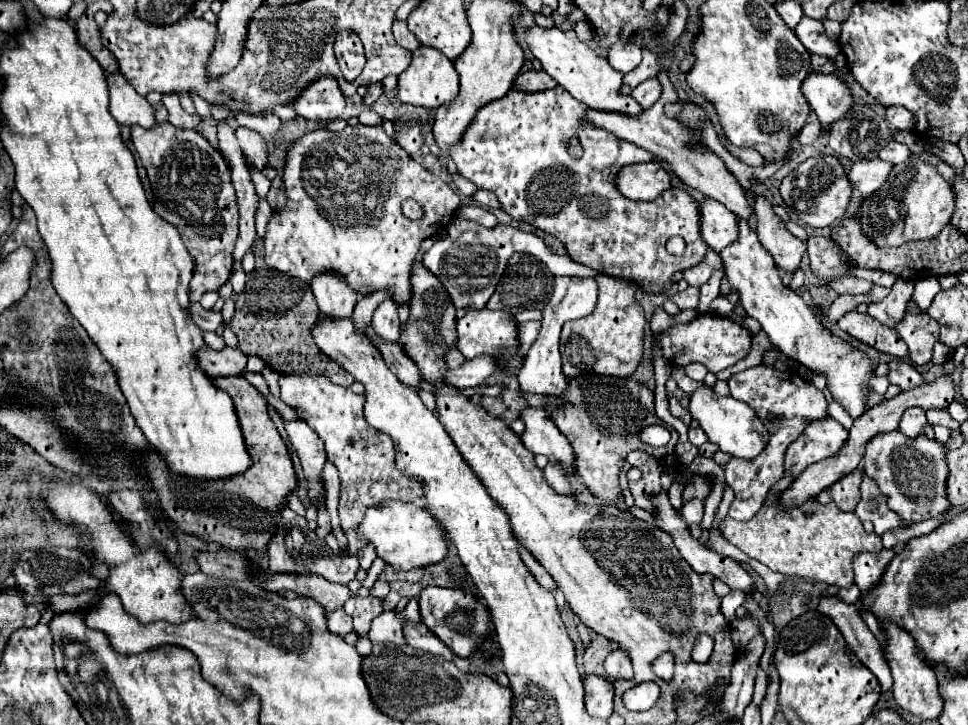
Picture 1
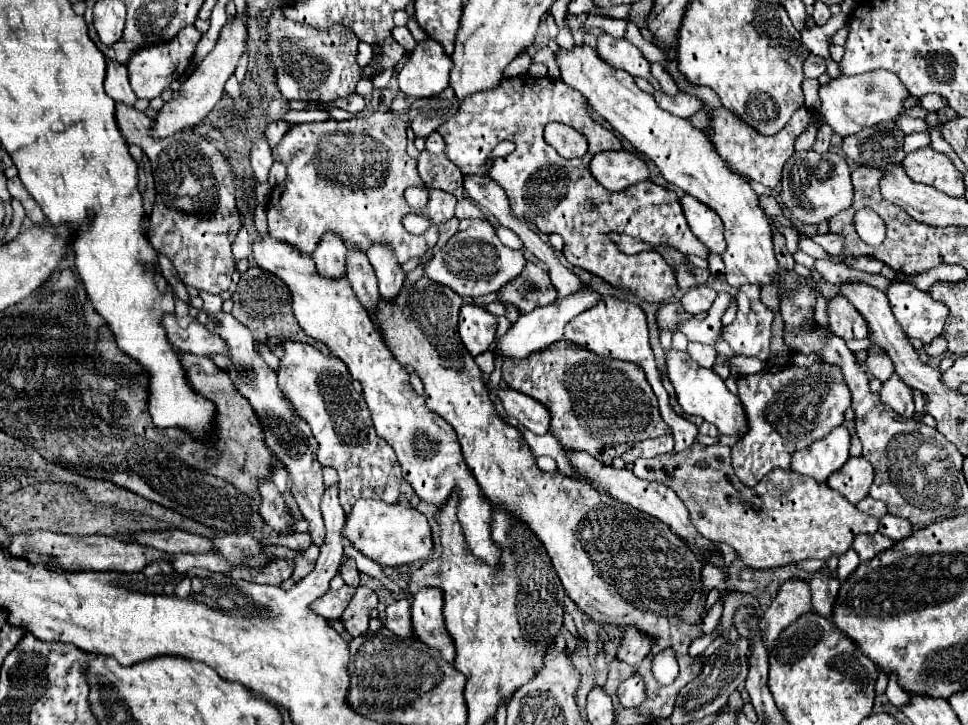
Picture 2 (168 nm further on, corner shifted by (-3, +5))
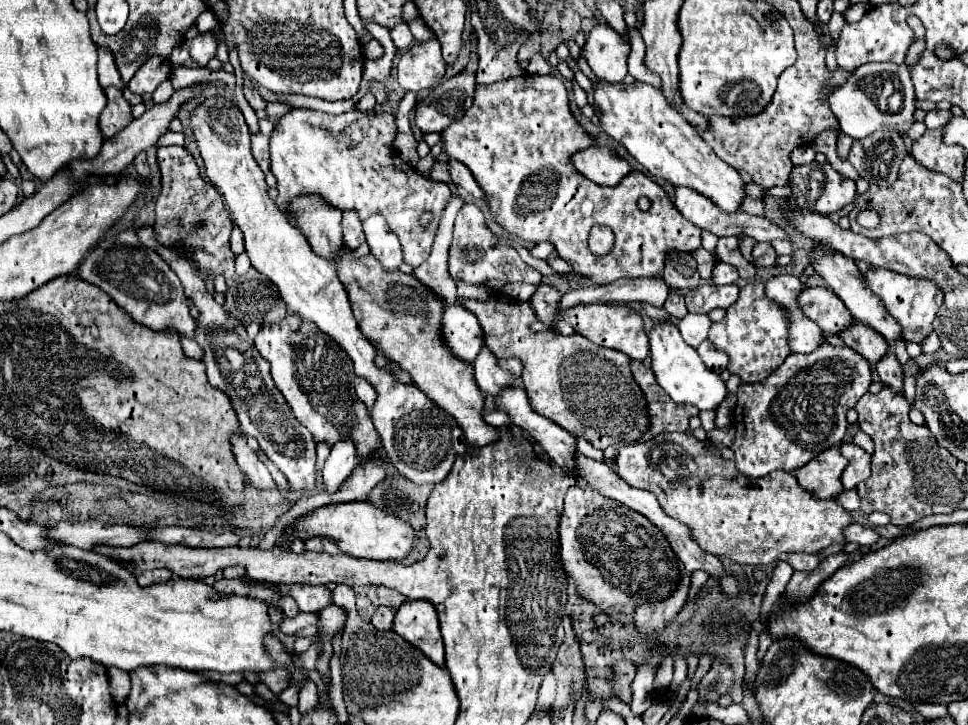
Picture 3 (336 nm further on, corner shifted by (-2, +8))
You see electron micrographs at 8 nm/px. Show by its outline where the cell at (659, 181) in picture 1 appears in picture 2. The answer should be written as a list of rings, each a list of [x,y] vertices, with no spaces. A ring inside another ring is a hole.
[[[625,150],[595,154],[589,162],[589,170],[603,188],[613,192],[625,190],[649,176],[647,164],[637,154]]]

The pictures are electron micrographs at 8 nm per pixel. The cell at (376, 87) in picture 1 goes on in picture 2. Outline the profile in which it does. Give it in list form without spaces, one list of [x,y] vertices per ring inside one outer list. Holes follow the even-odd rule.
[[[349,94],[345,98],[335,100],[335,102],[327,102],[327,104],[325,102],[319,102],[319,108],[325,110],[325,112],[329,112],[331,108],[341,108],[341,110],[349,110],[349,112],[359,114],[359,112],[365,110],[365,100],[359,94]]]

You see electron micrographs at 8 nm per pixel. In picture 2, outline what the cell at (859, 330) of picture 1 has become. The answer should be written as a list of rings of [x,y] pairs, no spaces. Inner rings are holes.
[[[841,294],[827,300],[827,316],[835,336],[843,340],[867,338],[867,326],[863,322],[863,316]]]

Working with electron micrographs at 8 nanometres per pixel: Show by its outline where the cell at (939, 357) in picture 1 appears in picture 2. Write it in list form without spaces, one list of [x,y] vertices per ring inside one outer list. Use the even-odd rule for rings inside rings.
[[[937,336],[931,344],[925,344],[925,352],[929,356],[943,356],[947,352],[947,340],[943,336]]]

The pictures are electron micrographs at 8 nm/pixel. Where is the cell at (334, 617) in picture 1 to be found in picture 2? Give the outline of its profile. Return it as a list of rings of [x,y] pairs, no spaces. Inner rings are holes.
[[[343,586],[339,590],[327,590],[327,594],[323,594],[319,600],[311,604],[311,610],[323,618],[337,620],[347,608],[347,604],[351,602],[353,594],[355,594],[355,588],[351,586]]]

